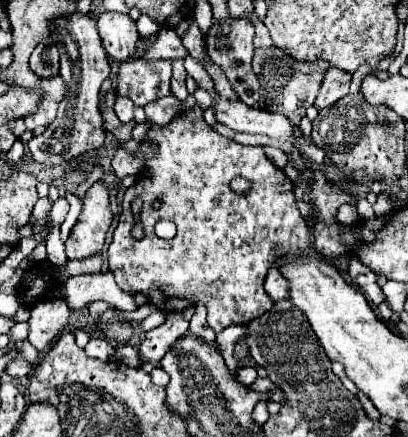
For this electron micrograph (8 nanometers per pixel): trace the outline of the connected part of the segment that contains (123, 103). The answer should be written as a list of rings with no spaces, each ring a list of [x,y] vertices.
[[[117,97],[113,109],[115,109],[117,117],[119,117],[123,123],[129,123],[129,121],[135,119],[135,117],[133,117],[133,103],[131,103],[129,99],[125,99],[125,97]]]

